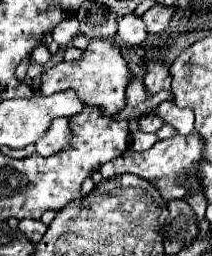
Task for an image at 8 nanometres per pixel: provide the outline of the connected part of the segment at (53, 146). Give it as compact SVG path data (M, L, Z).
M58 119L50 127L50 133L46 133L46 137L42 137L42 141L38 141L36 153L40 153L42 157L60 153L60 151L70 147L72 137L74 137L74 133L70 129L70 121L68 119Z

